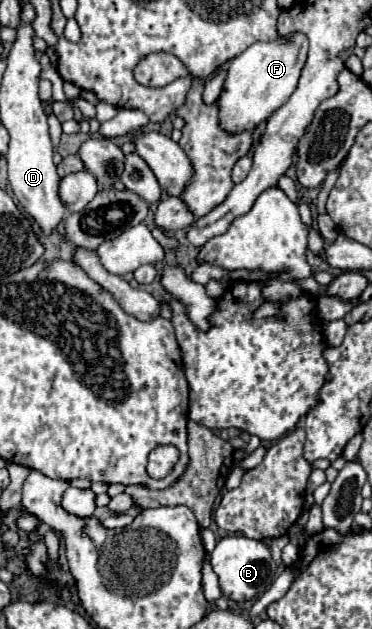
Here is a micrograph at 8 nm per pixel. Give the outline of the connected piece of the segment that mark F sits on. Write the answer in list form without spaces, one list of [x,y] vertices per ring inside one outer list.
[[[295,34],[291,40],[279,38],[269,44],[253,44],[235,60],[231,60],[227,68],[227,78],[217,98],[219,126],[227,134],[255,130],[293,94],[305,58],[307,58],[307,38],[303,38],[303,34]]]

